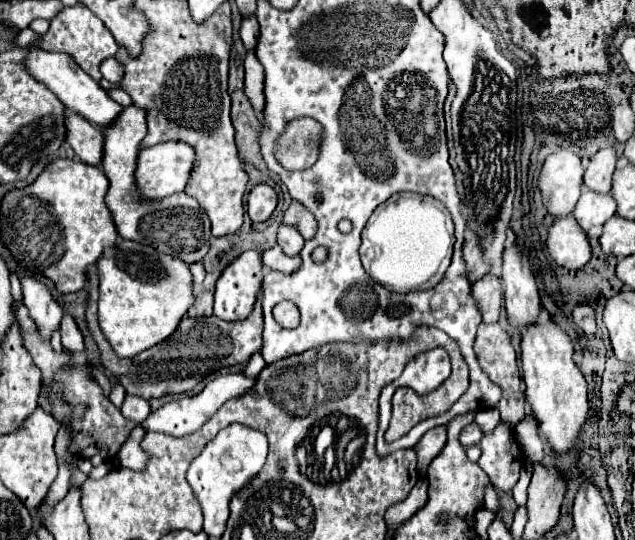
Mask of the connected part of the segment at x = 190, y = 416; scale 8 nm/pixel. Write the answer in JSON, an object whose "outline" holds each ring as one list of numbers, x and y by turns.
{"outline":[[224,375,224,377,216,377,214,381,210,381,202,393,194,395,194,397,184,397,178,401,170,401,166,405,162,405,158,411,152,411,148,415,148,419,142,423,142,427,146,431,158,431,158,433,166,433,166,435,174,435,174,437,184,437,190,435,206,423,206,419,210,419,214,415,214,411,226,403,230,397,238,397,244,391,250,391,254,387,254,381,246,379,244,375]]}

